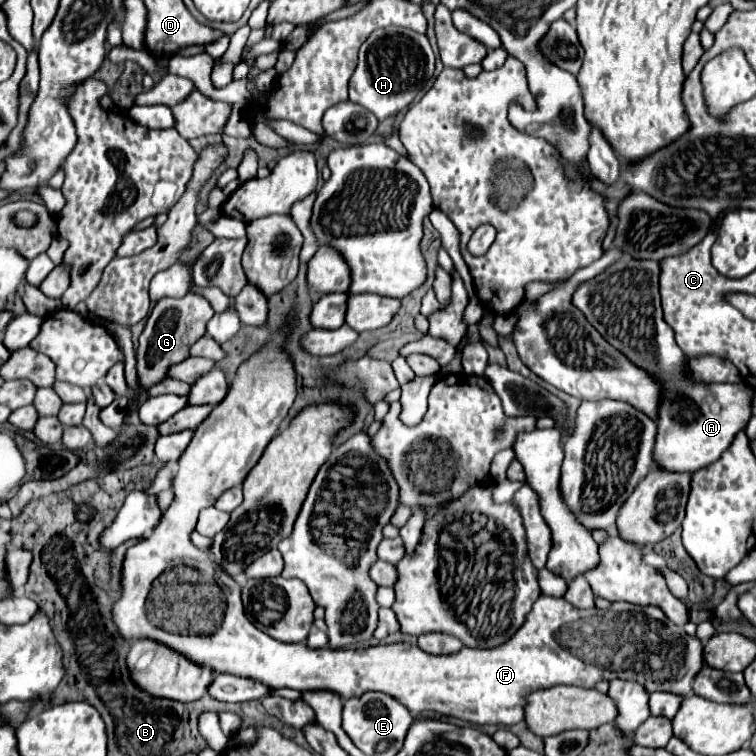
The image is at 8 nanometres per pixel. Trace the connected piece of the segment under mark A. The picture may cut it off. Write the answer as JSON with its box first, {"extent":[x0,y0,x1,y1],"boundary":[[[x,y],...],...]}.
{"extent":[571,257,755,471],"boundary":[[[625,257],[603,271],[599,277],[583,283],[571,297],[571,303],[587,321],[631,361],[655,375],[663,385],[659,409],[659,433],[655,443],[655,465],[667,471],[697,471],[721,457],[751,419],[751,401],[755,391],[745,383],[695,385],[685,367],[685,355],[673,339],[673,329],[665,323],[659,299],[659,261]]]}

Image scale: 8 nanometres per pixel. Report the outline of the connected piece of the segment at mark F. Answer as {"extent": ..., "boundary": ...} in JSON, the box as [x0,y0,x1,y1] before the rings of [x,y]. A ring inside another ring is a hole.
{"extent":[113,311,703,727],"boundary":[[[291,311],[289,315],[291,315],[289,323],[285,323],[243,365],[239,365],[239,369],[231,381],[227,397],[197,427],[191,445],[185,449],[183,457],[179,459],[179,471],[173,479],[175,501],[163,513],[159,525],[155,527],[157,535],[149,535],[149,537],[141,539],[137,543],[139,551],[137,551],[137,545],[131,546],[127,551],[125,563],[123,563],[123,581],[121,581],[123,593],[113,607],[115,623],[119,625],[119,631],[123,633],[125,639],[151,637],[155,641],[163,641],[163,645],[171,645],[171,649],[177,649],[179,653],[183,653],[185,657],[191,657],[193,661],[199,661],[199,665],[213,667],[215,673],[231,673],[231,675],[239,675],[239,677],[259,677],[259,681],[267,681],[267,685],[275,685],[275,689],[289,687],[289,689],[297,689],[297,691],[333,691],[341,699],[361,697],[367,691],[379,691],[379,693],[387,693],[393,699],[397,699],[399,703],[403,703],[413,715],[423,713],[423,711],[437,711],[443,717],[457,717],[457,719],[463,719],[463,721],[475,723],[475,725],[511,727],[525,719],[525,705],[527,705],[525,699],[529,693],[533,693],[537,689],[555,687],[555,685],[595,687],[603,677],[607,677],[609,681],[615,677],[635,679],[635,681],[643,683],[643,687],[649,693],[669,691],[669,693],[687,695],[691,691],[691,681],[693,681],[695,673],[699,673],[699,665],[703,663],[701,641],[697,637],[687,635],[683,631],[683,627],[667,621],[667,617],[663,617],[663,613],[659,613],[659,609],[631,605],[631,603],[623,603],[623,601],[611,603],[609,609],[597,609],[597,607],[595,609],[573,609],[573,605],[569,605],[561,597],[541,595],[535,601],[531,613],[527,615],[527,621],[503,645],[497,645],[493,649],[463,647],[461,651],[449,653],[449,655],[431,655],[431,653],[425,653],[423,649],[419,649],[417,645],[409,645],[409,643],[377,645],[377,647],[365,647],[365,649],[329,649],[329,647],[309,649],[305,643],[279,643],[277,639],[271,639],[269,635],[259,631],[243,613],[239,585],[231,577],[227,577],[227,573],[223,573],[213,561],[205,559],[205,563],[201,563],[197,559],[197,549],[191,545],[189,533],[195,531],[197,515],[201,509],[211,507],[225,489],[231,489],[233,485],[243,483],[243,477],[247,477],[249,469],[255,467],[263,449],[277,433],[279,423],[287,417],[287,411],[291,409],[291,405],[297,397],[295,363],[293,363],[291,355],[285,351],[287,335],[295,327],[297,317],[295,317],[295,311]],[[637,653],[645,659],[645,663],[649,663],[649,659],[651,659],[651,671],[647,671],[647,667],[637,669],[639,665],[631,663]]]}

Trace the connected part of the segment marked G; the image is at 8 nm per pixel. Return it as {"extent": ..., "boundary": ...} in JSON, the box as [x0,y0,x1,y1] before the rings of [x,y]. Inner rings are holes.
{"extent":[137,293,213,389],"boundary":[[[187,293],[181,299],[171,299],[171,297],[159,299],[153,311],[149,313],[145,329],[139,337],[139,347],[137,347],[139,385],[143,385],[143,389],[149,389],[151,385],[167,377],[171,365],[187,359],[189,347],[205,335],[205,325],[211,317],[213,317],[213,309],[209,301],[199,293]]]}

